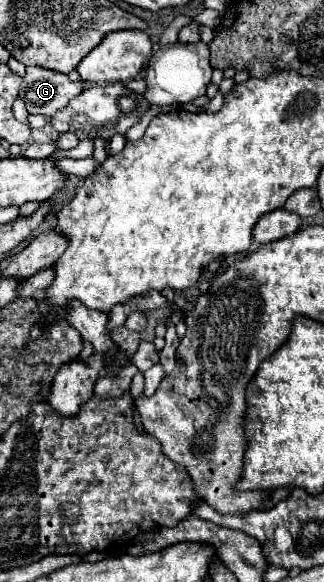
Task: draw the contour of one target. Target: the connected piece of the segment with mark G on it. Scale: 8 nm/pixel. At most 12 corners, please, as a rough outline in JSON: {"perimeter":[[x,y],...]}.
{"perimeter":[[26,67],[20,99],[50,115],[82,89],[64,73]]}

